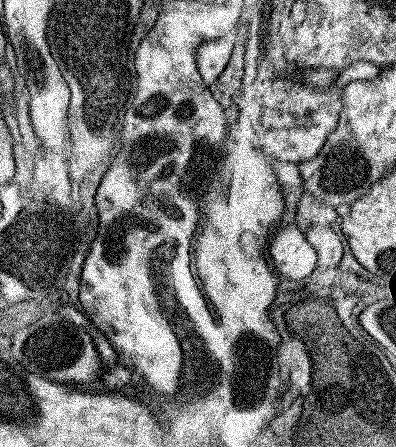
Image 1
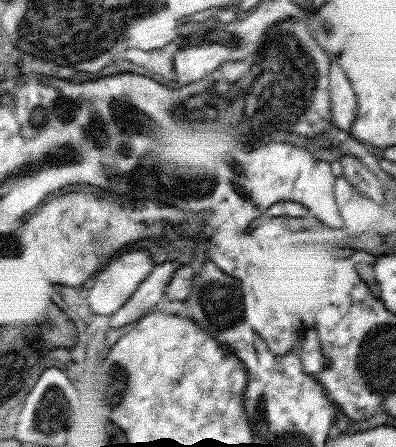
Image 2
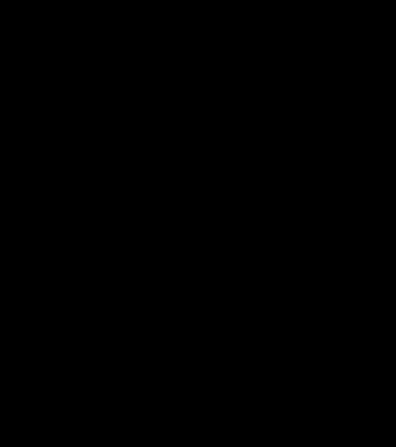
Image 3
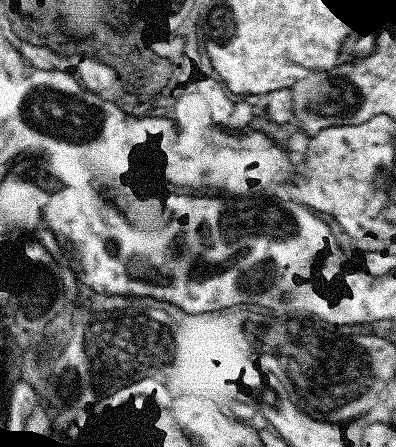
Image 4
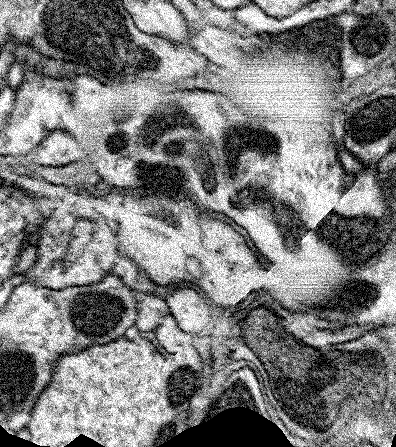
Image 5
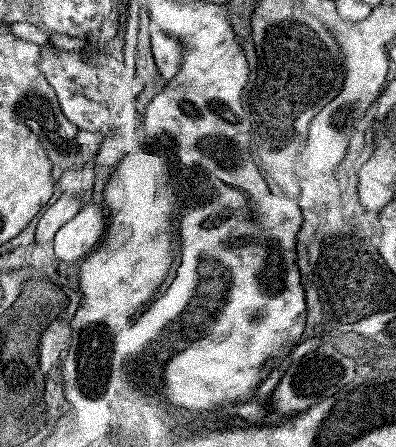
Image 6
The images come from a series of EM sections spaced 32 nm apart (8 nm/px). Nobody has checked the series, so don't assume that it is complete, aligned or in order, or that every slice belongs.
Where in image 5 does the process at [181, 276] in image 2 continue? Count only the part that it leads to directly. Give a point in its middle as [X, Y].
[153, 309]

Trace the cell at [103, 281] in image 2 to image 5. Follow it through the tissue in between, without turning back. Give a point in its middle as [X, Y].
[193, 313]

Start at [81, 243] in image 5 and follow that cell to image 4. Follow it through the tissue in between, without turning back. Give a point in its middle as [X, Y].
[352, 165]

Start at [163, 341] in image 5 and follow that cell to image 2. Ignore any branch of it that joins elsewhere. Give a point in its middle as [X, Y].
[149, 292]

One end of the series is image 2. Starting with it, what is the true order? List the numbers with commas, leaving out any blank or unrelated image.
2, 4, 6, 1, 5

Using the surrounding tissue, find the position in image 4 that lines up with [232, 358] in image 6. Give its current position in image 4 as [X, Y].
[81, 217]

